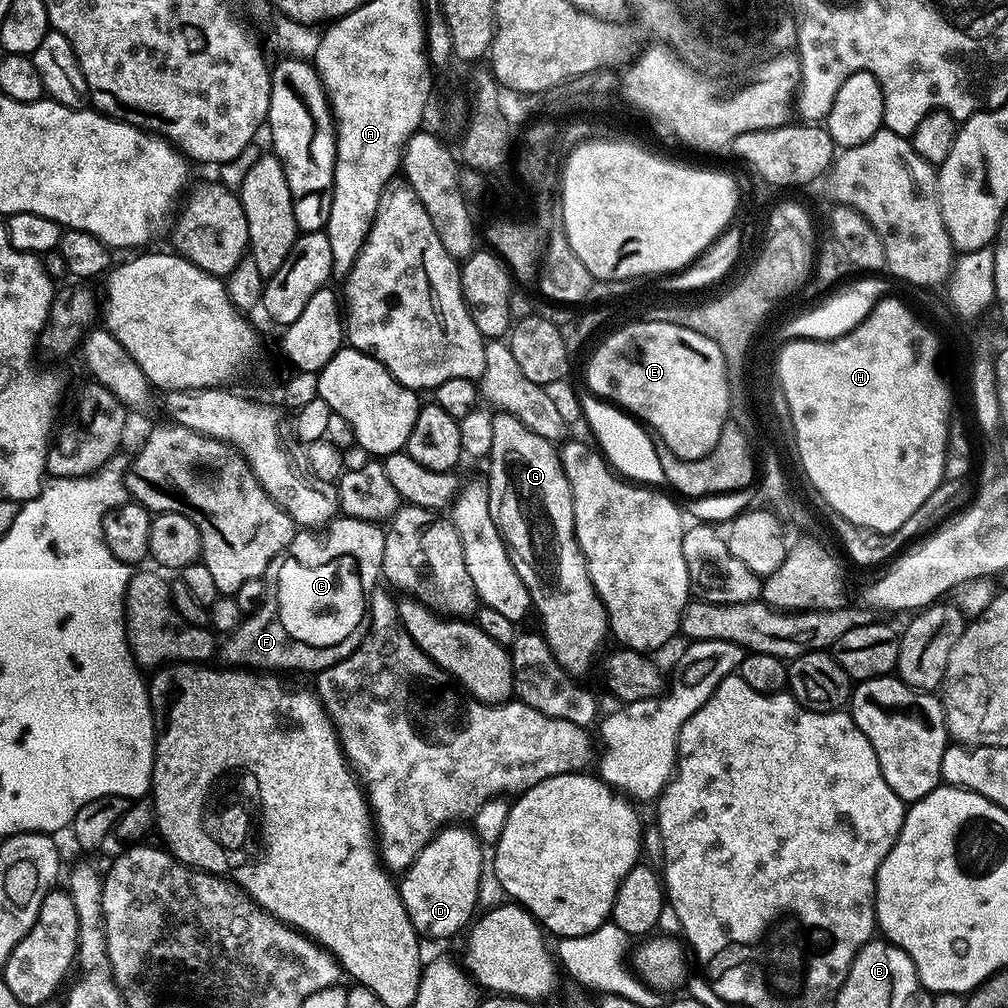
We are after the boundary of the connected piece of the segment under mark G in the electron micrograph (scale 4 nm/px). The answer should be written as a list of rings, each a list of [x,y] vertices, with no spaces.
[[[505,414],[494,415],[494,446],[490,446],[490,454],[486,458],[488,464],[488,477],[486,483],[488,485],[488,497],[490,498],[490,514],[496,518],[496,525],[500,531],[500,537],[508,546],[508,553],[512,555],[514,562],[514,570],[518,570],[518,578],[522,578],[522,582],[526,582],[526,590],[532,599],[532,606],[535,615],[540,615],[540,620],[544,623],[542,627],[542,635],[547,640],[550,650],[554,654],[554,658],[566,669],[573,677],[580,678],[580,675],[587,670],[592,662],[592,655],[596,652],[596,647],[604,640],[604,635],[609,635],[608,615],[604,610],[604,603],[598,598],[598,594],[594,590],[594,586],[588,577],[588,564],[584,560],[584,555],[580,552],[580,547],[576,541],[576,527],[574,526],[574,502],[572,501],[572,491],[570,490],[570,482],[566,478],[566,474],[562,470],[560,455],[555,443],[547,440],[533,430],[527,429],[516,417],[507,416]]]

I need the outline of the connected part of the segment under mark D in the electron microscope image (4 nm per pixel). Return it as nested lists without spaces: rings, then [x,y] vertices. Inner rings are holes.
[[[445,826],[433,836],[432,841],[419,852],[414,858],[414,862],[409,868],[403,869],[399,877],[398,887],[402,906],[406,906],[406,914],[414,926],[417,936],[432,940],[444,940],[447,936],[456,936],[465,931],[471,925],[477,915],[478,907],[476,903],[480,900],[480,875],[486,872],[485,849],[482,841],[471,827],[464,826]]]

